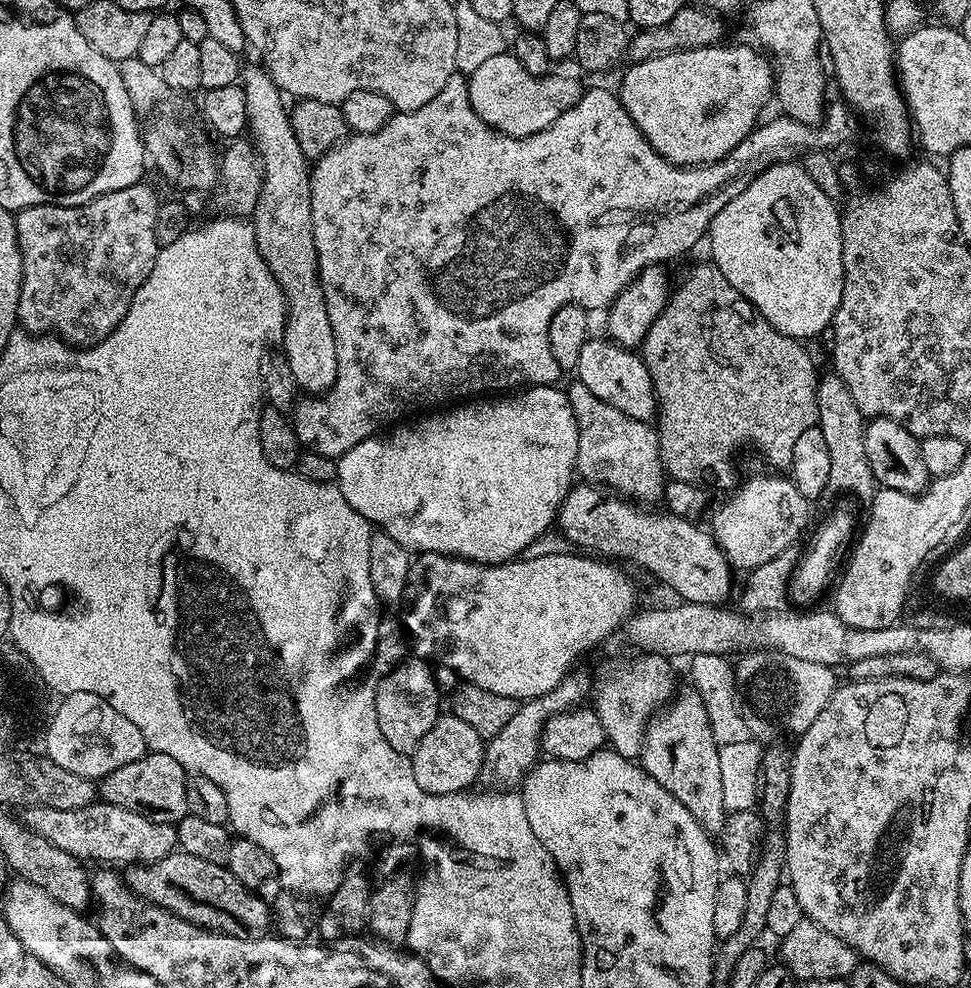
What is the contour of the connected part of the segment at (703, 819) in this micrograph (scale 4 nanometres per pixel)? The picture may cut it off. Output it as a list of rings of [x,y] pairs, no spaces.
[[[694,687],[686,688],[685,692],[677,691],[667,707],[649,720],[644,731],[644,749],[638,760],[650,778],[654,778],[658,786],[666,786],[709,834],[719,834],[726,819],[721,767],[718,766],[720,746],[714,740],[702,698]]]

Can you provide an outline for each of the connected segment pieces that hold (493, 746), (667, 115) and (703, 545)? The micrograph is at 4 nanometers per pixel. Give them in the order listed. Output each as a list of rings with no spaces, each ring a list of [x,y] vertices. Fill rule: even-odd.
[[[573,670],[569,672],[568,677],[561,682],[557,688],[550,690],[546,694],[542,694],[533,700],[525,700],[517,707],[514,718],[510,718],[510,722],[506,722],[506,726],[502,726],[502,730],[498,730],[498,734],[491,737],[484,746],[484,764],[480,768],[479,783],[488,790],[516,790],[524,783],[525,776],[528,771],[541,759],[542,749],[540,746],[540,735],[544,729],[544,724],[551,718],[557,716],[560,712],[567,712],[577,706],[585,703],[584,695],[591,693],[594,688],[593,677],[588,677],[586,673]]]
[[[721,42],[713,47],[699,48],[698,50],[671,52],[665,56],[655,56],[649,60],[638,60],[629,63],[627,65],[629,68],[625,70],[624,77],[620,80],[618,95],[622,102],[622,106],[626,110],[626,114],[630,114],[630,118],[634,122],[634,126],[638,126],[638,130],[642,130],[642,134],[650,142],[650,146],[654,146],[658,150],[658,154],[662,154],[662,158],[666,158],[672,164],[695,166],[698,164],[713,164],[714,161],[721,160],[723,156],[730,154],[730,150],[734,150],[734,146],[738,146],[738,142],[742,142],[742,138],[746,138],[752,133],[752,129],[757,127],[758,121],[761,119],[760,111],[767,106],[768,100],[770,104],[770,101],[773,99],[773,61],[769,59],[763,51],[757,50],[753,47],[751,43],[749,43],[750,45],[728,43],[729,42]]]
[[[587,482],[577,483],[575,486],[568,489],[568,496],[562,502],[560,507],[560,514],[558,517],[558,532],[560,536],[564,538],[569,545],[577,544],[577,549],[583,550],[588,554],[595,554],[600,558],[610,558],[606,556],[613,556],[616,560],[629,560],[632,564],[637,564],[640,568],[645,568],[652,576],[657,576],[662,583],[668,588],[673,588],[677,592],[681,601],[690,604],[715,604],[717,606],[725,603],[724,599],[732,592],[732,575],[734,575],[734,569],[729,564],[727,558],[724,557],[724,552],[720,548],[720,544],[717,542],[716,537],[712,535],[711,531],[707,527],[699,528],[696,522],[683,516],[674,516],[667,510],[661,510],[661,512],[647,512],[647,507],[641,506],[639,503],[633,502],[631,499],[625,498],[609,489],[599,487]]]

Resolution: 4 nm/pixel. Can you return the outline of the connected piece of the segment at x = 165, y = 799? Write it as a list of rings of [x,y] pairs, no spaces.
[[[148,750],[142,758],[126,762],[126,766],[118,766],[118,770],[112,770],[101,778],[98,796],[103,803],[122,806],[122,810],[134,810],[134,814],[142,814],[142,818],[150,818],[150,822],[174,826],[182,817],[189,815],[186,806],[188,777],[189,773],[181,764],[174,762],[170,754]]]

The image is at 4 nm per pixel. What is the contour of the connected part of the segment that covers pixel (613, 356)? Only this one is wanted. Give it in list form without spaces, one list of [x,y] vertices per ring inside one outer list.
[[[589,338],[582,346],[578,366],[574,369],[578,382],[588,387],[602,402],[610,402],[614,410],[622,410],[630,418],[651,421],[657,415],[656,395],[643,359],[633,349],[624,348],[611,338]]]

